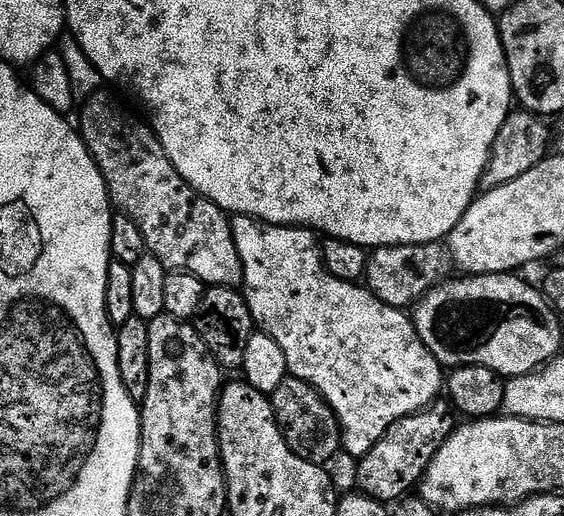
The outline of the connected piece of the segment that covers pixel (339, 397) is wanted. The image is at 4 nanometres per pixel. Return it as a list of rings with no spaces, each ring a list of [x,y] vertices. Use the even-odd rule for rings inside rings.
[[[239,215],[233,216],[230,224],[234,247],[240,256],[240,270],[244,272],[242,282],[244,301],[248,304],[248,310],[252,313],[253,322],[263,332],[269,333],[274,339],[274,343],[278,343],[278,347],[282,349],[282,355],[286,357],[289,374],[312,386],[324,398],[324,402],[331,407],[332,415],[336,418],[339,428],[342,430],[342,449],[345,449],[353,459],[365,457],[372,450],[372,444],[399,417],[407,417],[410,413],[419,413],[421,409],[431,406],[439,398],[436,397],[439,393],[441,396],[446,385],[445,370],[442,368],[439,359],[422,343],[422,339],[416,333],[413,318],[403,309],[395,309],[392,305],[382,303],[363,284],[343,281],[332,275],[324,266],[321,238],[313,230],[298,225],[272,225],[268,221],[260,221],[257,217]]]

